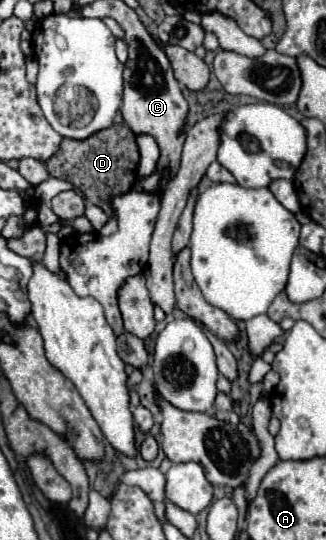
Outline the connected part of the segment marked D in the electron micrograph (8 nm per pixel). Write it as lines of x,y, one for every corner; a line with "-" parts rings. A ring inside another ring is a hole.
113,124
109,130
99,130
97,134
85,140
71,140
65,138
61,148
49,162
45,162
51,176
61,178
81,192
89,204
101,206
109,216
115,216
111,208
111,200
115,196
127,194
137,180
137,166
139,166
139,148
135,142
135,134
125,124
-
125,138
127,138
127,158
125,158

